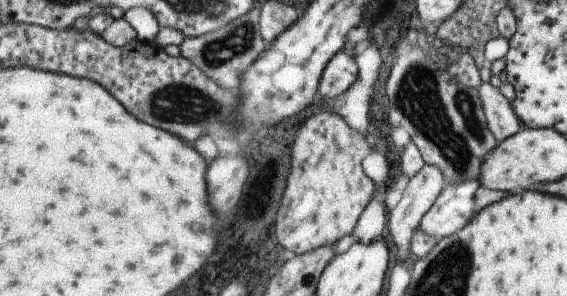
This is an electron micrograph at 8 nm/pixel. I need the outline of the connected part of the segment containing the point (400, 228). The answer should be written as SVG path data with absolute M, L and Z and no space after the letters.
M431 164L423 165L419 171L412 176L403 190L402 197L396 206L388 212L388 219L386 222L391 242L395 246L396 262L402 262L403 266L410 265L413 256L410 252L410 238L413 231L417 228L419 219L423 213L431 206L435 197L444 186L444 176L436 166Z

